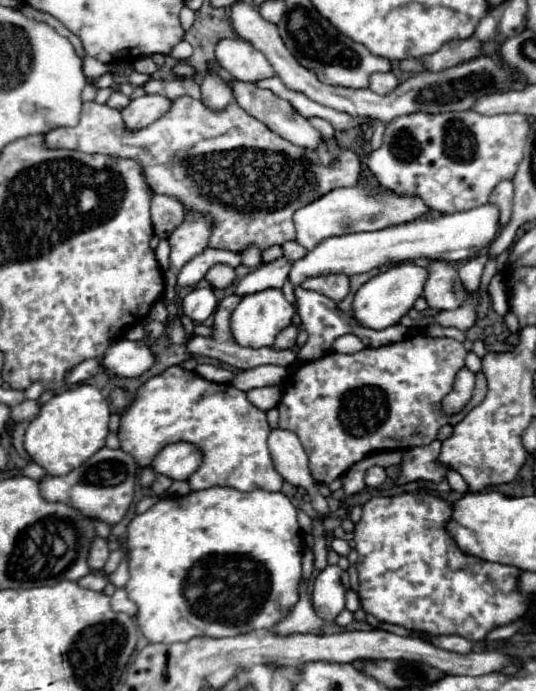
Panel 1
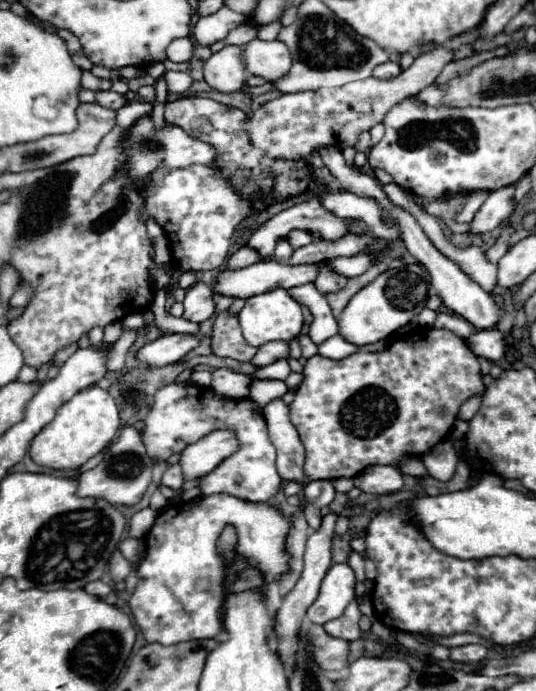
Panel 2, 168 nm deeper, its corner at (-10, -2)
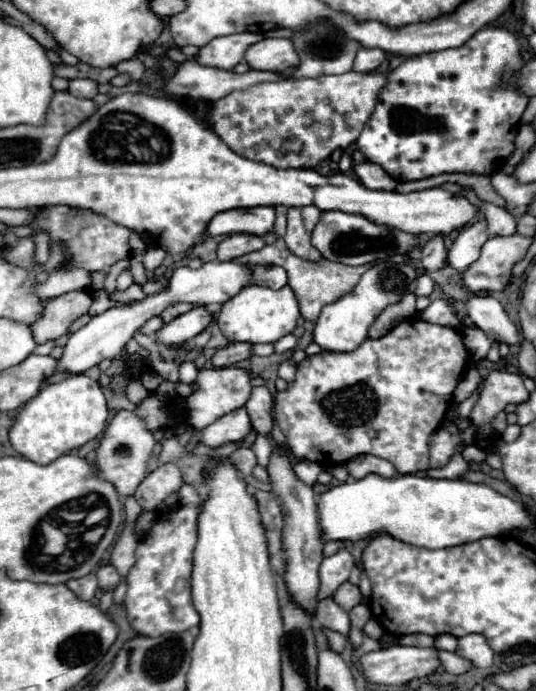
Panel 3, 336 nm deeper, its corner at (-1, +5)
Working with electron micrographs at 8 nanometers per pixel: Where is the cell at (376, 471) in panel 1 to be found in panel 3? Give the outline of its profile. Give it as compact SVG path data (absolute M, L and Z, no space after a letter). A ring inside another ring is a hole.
M359 455L351 461L347 461L345 465L347 465L347 471L353 479L363 479L371 473L381 475L381 477L393 477L395 475L395 467L389 461L373 457L373 455Z

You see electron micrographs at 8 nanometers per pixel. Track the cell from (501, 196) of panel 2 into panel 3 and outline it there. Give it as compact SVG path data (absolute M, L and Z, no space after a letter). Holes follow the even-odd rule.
M441 235L437 237L431 237L425 247L423 247L423 267L427 271L437 271L445 265L445 259L447 259L447 247L445 247L445 241Z

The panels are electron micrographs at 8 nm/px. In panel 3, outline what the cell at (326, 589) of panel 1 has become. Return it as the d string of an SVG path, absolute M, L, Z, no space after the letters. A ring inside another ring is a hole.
M339 549L335 555L325 557L319 565L319 591L317 591L317 601L333 597L337 587L349 579L351 567L353 567L353 557L349 551Z

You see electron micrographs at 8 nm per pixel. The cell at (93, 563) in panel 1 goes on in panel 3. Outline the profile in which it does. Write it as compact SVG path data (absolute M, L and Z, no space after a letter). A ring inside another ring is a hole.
M101 565L101 567L97 569L97 577L99 577L99 587L101 587L103 591L115 589L117 583L119 583L119 579L121 579L121 575L115 571L113 565Z

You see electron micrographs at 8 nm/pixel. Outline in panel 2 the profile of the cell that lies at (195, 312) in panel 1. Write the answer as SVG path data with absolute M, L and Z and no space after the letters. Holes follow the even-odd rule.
M196 282L186 290L184 296L184 318L190 322L204 322L214 314L214 300L212 290L204 282Z

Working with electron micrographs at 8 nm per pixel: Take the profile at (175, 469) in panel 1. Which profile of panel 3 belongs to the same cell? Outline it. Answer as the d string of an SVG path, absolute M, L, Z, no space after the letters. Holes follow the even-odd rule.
M235 409L229 415L223 415L209 427L205 427L199 435L201 445L205 447L221 447L225 443L241 443L243 437L251 431L251 419L245 409Z

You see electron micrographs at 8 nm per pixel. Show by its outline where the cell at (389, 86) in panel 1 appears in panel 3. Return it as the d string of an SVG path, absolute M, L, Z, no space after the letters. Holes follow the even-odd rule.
M359 49L353 69L369 73L369 71L375 71L377 67L381 67L383 61L385 61L385 53L381 49Z

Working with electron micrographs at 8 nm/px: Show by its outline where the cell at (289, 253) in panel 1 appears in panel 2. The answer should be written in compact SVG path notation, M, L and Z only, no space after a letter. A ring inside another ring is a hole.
M292 230L286 238L288 238L288 242L290 242L292 248L302 248L302 246L306 246L306 244L312 242L312 236L308 232L304 232L304 230Z

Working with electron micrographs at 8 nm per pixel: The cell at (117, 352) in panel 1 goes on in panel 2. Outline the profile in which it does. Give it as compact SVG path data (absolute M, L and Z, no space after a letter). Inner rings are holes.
M164 334L140 348L138 360L144 360L148 366L168 366L180 362L198 344L198 334Z

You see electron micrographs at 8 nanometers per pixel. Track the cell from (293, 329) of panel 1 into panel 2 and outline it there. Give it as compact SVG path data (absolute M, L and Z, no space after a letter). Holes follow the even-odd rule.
M268 342L258 348L258 352L250 360L250 364L256 368L262 368L262 366L268 366L268 364L280 360L280 358L288 358L288 344L286 342Z

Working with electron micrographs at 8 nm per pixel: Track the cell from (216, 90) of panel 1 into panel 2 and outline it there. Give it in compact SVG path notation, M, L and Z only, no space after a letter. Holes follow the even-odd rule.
M224 46L204 64L204 78L218 92L238 92L244 88L248 70L244 64L244 46Z

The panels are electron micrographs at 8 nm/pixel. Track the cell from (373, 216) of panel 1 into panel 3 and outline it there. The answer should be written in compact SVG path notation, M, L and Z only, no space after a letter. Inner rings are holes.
M255 207L255 209L231 209L227 213L219 213L219 217L211 219L207 227L207 235L231 235L231 233L249 233L249 235L265 235L273 231L275 207Z

